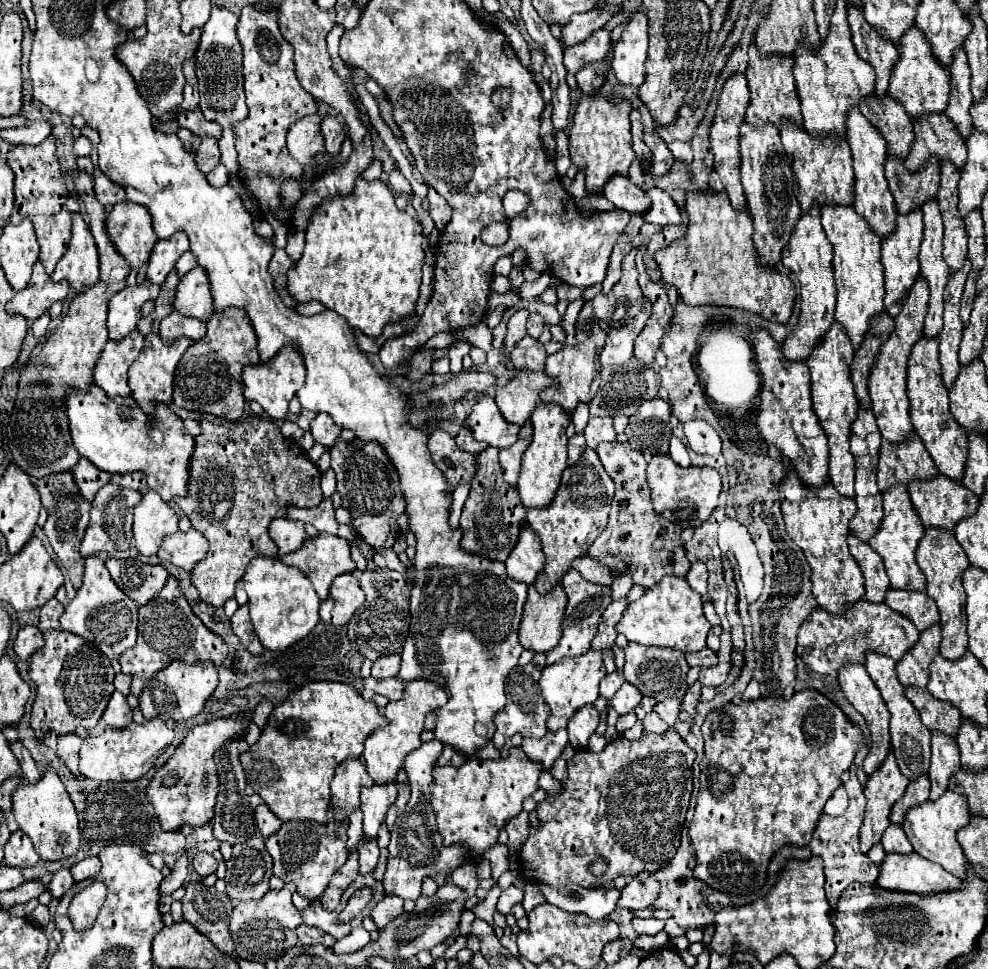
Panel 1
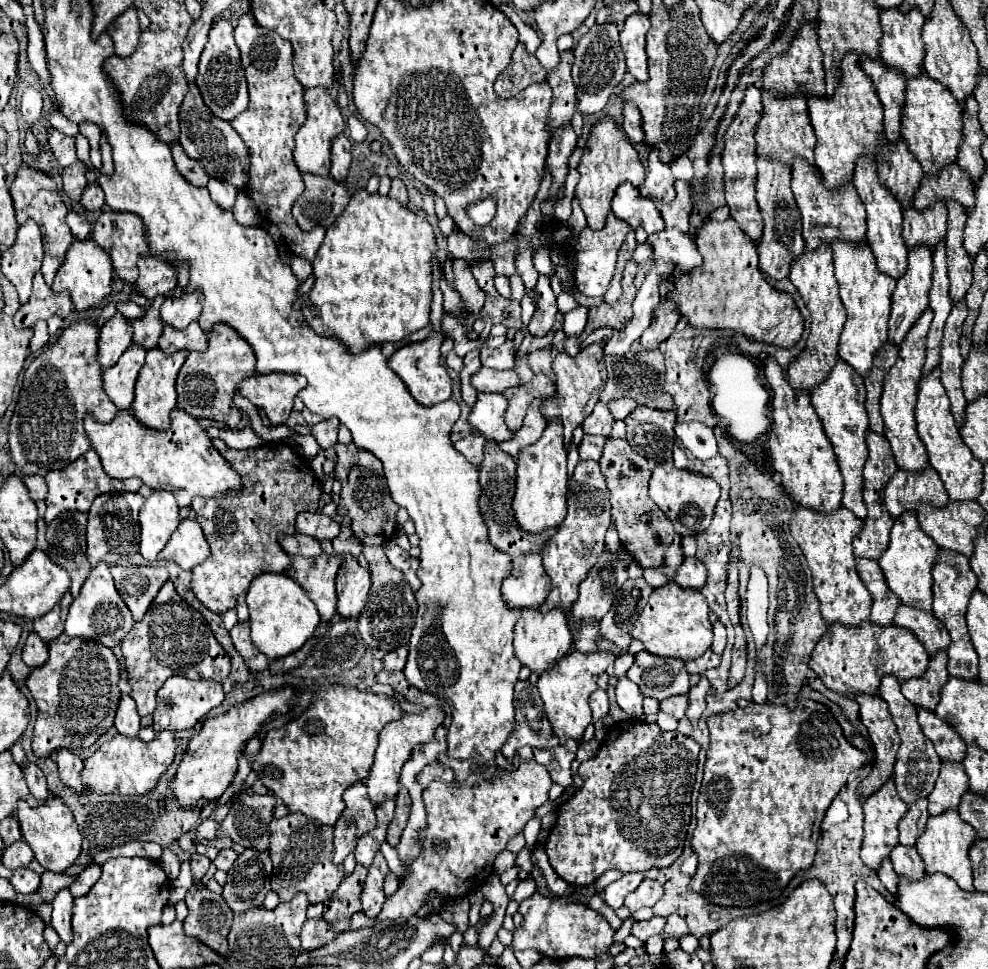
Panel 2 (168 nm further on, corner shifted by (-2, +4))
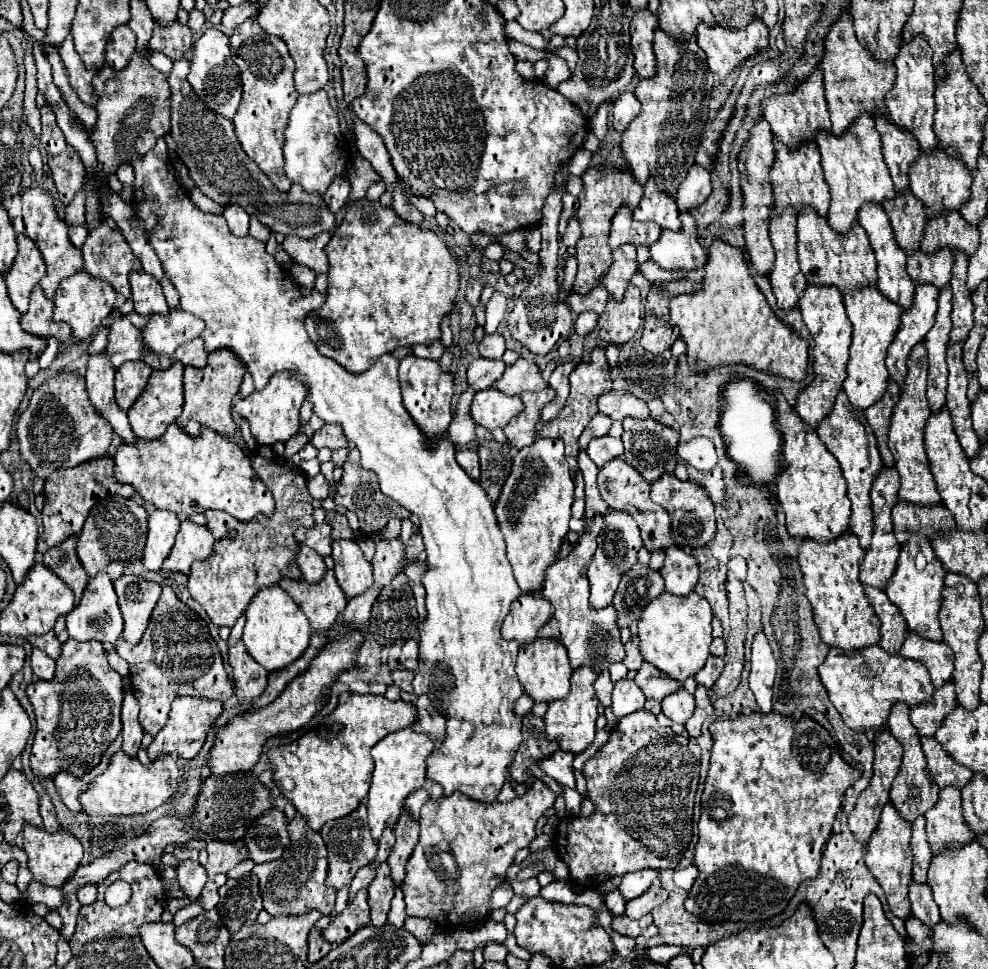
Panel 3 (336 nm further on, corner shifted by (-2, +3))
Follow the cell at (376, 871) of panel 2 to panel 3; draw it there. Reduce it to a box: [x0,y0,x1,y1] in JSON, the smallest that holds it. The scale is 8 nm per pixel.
[368,864,394,926]

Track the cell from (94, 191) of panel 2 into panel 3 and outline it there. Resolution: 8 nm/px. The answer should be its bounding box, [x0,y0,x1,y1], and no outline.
[64,192,86,226]

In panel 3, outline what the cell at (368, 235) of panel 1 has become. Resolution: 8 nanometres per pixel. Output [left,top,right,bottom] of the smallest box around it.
[306,198,458,374]

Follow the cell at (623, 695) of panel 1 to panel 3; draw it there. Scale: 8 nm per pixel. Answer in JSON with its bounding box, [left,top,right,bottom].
[612,678,646,718]

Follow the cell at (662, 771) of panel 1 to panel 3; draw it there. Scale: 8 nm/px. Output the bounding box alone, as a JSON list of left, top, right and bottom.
[554,710,700,888]

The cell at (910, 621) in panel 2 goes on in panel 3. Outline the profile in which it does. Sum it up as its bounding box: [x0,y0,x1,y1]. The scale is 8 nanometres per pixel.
[900,634,954,688]

